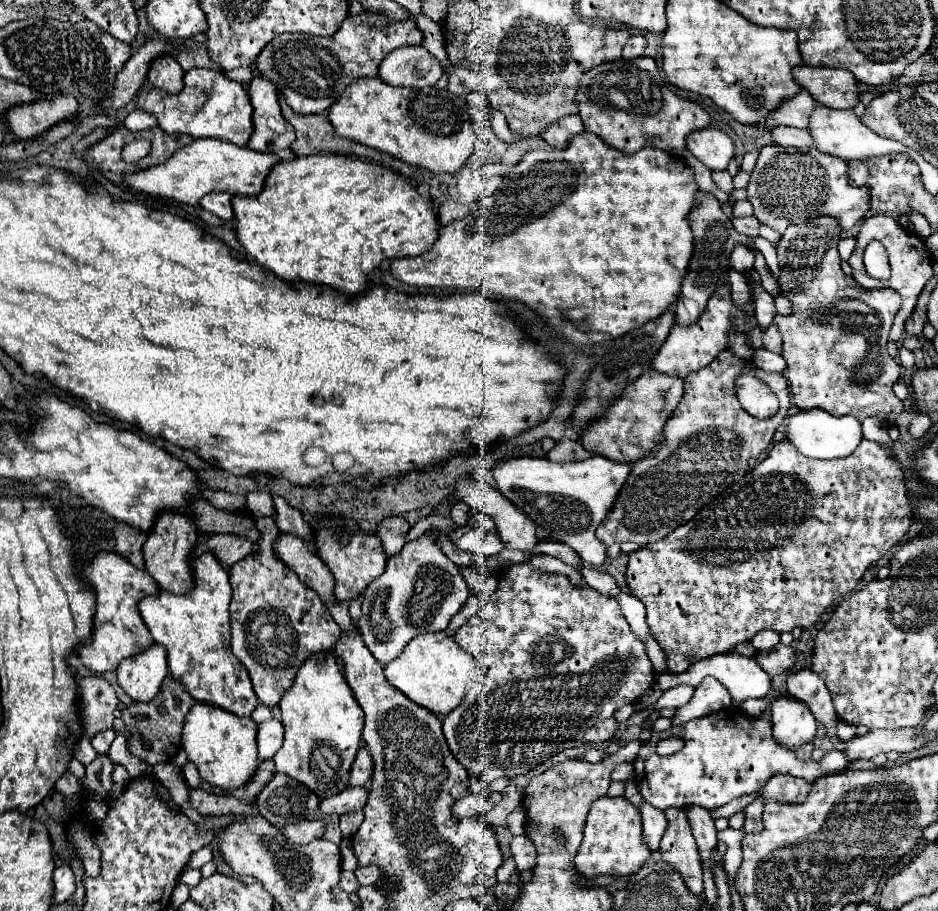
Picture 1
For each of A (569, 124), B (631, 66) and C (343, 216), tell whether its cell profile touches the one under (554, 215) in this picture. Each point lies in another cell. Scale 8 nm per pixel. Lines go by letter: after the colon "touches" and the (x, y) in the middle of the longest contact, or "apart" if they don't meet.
A: touches (569, 140)
B: touches (615, 147)
C: touches (423, 252)

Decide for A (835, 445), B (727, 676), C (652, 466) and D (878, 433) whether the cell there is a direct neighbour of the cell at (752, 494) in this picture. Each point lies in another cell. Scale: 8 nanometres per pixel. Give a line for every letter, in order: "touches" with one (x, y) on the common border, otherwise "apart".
A: touches (818, 458)
B: touches (698, 661)
C: touches (697, 512)
D: touches (881, 447)

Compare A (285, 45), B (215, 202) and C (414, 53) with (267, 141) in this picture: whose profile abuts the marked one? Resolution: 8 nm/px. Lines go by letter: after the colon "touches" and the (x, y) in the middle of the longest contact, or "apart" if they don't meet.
A: touches (271, 81)
B: apart
C: apart

